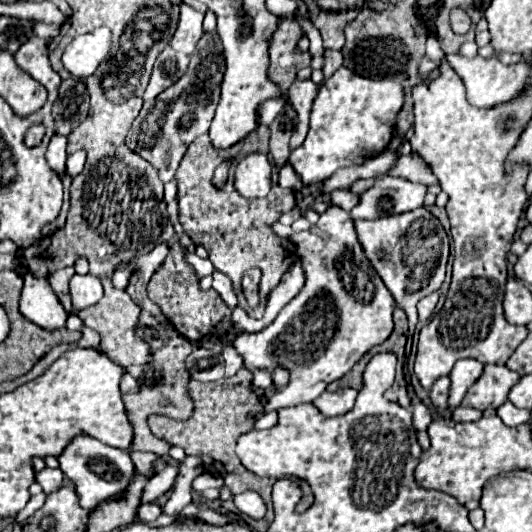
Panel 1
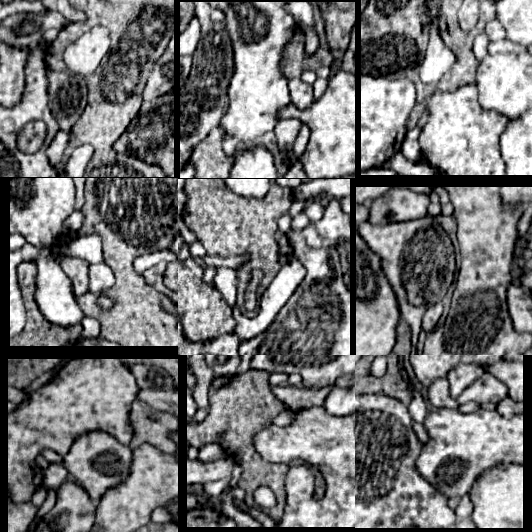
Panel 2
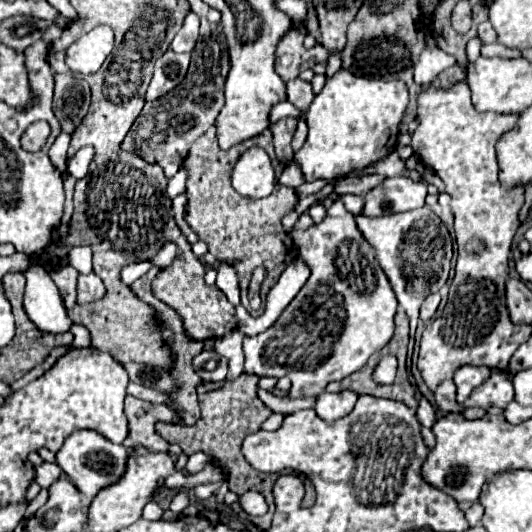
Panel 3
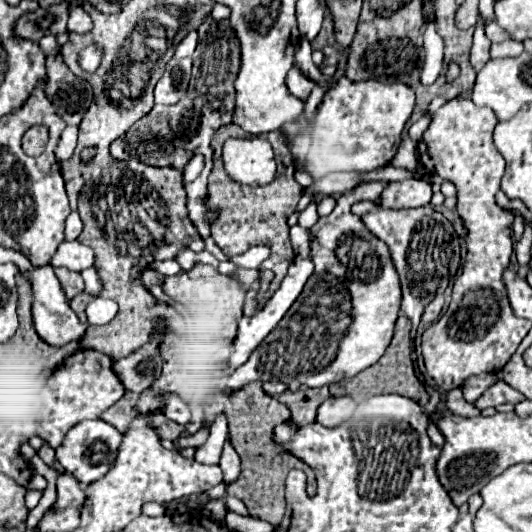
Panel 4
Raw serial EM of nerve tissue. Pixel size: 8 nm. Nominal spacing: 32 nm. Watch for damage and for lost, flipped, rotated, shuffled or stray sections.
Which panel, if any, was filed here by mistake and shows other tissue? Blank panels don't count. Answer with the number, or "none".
none

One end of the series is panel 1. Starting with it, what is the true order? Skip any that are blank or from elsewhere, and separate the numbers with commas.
1, 3, 2, 4

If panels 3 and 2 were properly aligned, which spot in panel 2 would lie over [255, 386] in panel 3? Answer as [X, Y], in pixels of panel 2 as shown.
[264, 380]

